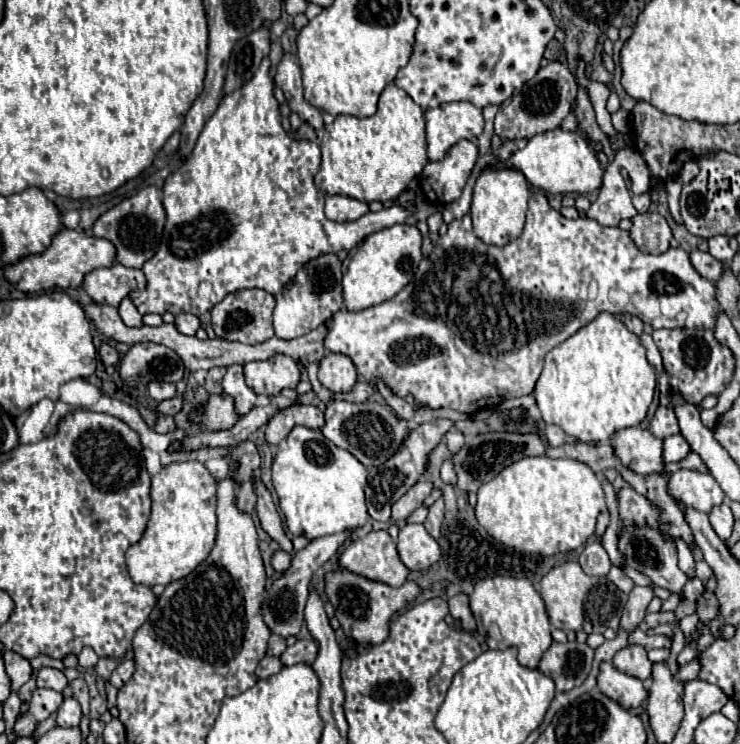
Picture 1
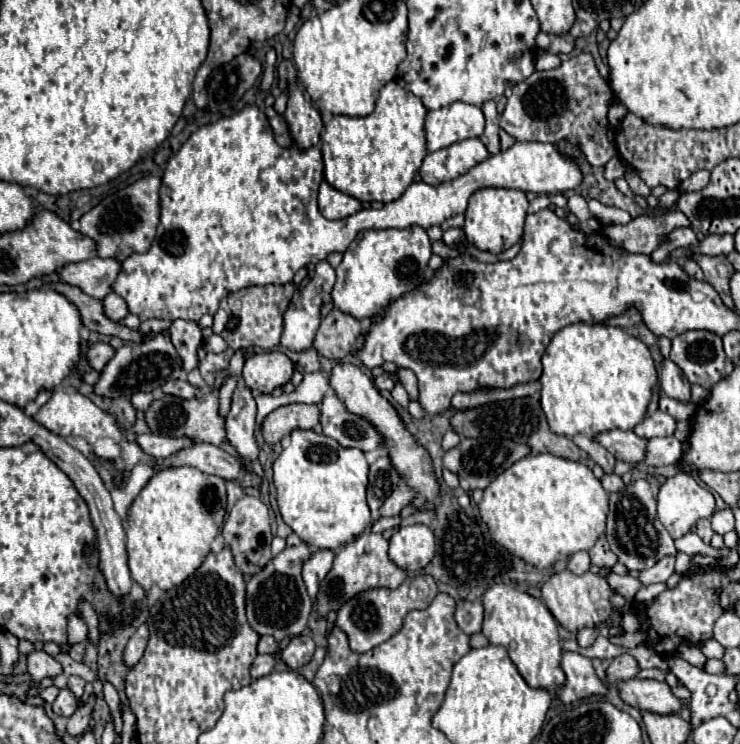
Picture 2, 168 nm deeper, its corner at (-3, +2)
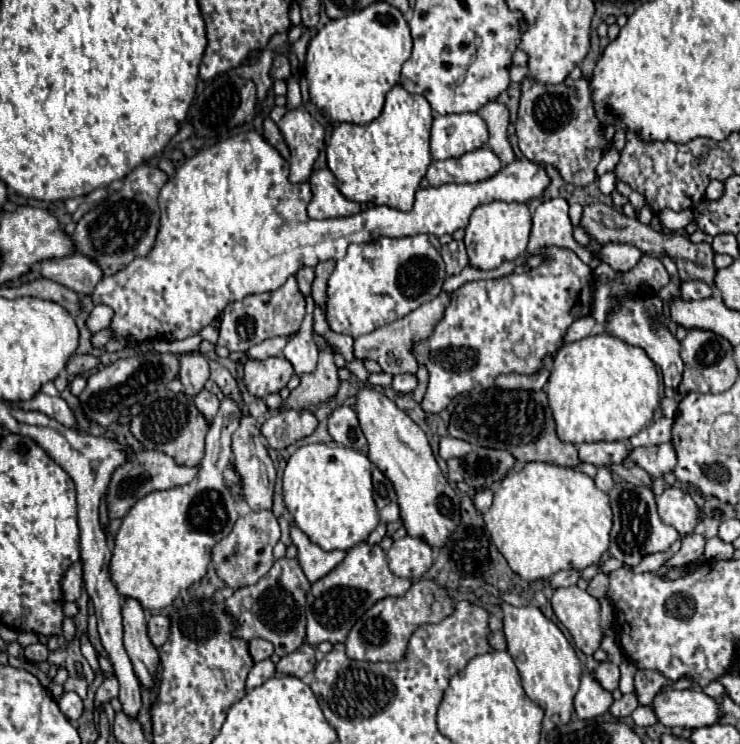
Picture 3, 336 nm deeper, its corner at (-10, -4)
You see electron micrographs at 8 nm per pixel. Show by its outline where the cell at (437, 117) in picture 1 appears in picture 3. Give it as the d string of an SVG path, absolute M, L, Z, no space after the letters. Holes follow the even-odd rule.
M479 114L435 116L431 128L431 154L435 160L457 158L487 142L487 124Z

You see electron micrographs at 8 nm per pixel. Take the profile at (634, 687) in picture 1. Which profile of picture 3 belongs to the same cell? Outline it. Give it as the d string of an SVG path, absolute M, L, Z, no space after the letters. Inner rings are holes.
M661 690L651 704L667 728L701 728L717 722L719 704L699 690Z

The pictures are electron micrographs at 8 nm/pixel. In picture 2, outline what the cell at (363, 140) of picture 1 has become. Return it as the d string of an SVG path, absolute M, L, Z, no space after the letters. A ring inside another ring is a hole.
M388 82L376 100L376 110L366 118L334 116L322 134L324 178L336 190L360 202L394 202L412 184L426 156L426 108L412 92Z

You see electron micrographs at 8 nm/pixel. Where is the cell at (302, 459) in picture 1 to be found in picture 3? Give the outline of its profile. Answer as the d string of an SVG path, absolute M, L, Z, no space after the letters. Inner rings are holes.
M305 444L287 460L283 472L283 500L295 524L323 550L351 550L365 542L379 524L373 502L371 460L345 446Z

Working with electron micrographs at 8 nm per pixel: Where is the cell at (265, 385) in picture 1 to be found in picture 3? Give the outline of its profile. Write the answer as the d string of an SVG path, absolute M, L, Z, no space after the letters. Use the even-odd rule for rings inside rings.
M267 358L261 362L249 360L245 364L243 382L253 396L265 398L267 394L283 390L291 376L293 368L291 362L285 358Z

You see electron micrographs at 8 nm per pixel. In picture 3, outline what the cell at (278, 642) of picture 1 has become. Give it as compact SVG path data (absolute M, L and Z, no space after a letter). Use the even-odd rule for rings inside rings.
M255 638L249 642L249 652L253 656L255 662L261 662L265 658L271 658L273 656L273 644L269 640L261 640L261 638Z

